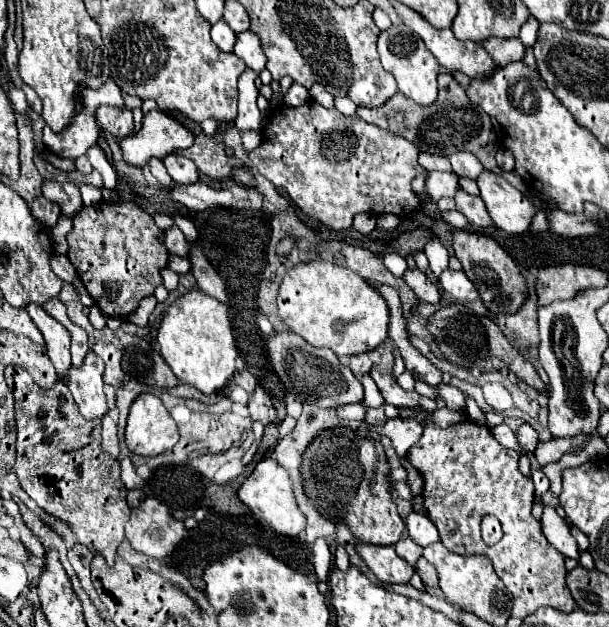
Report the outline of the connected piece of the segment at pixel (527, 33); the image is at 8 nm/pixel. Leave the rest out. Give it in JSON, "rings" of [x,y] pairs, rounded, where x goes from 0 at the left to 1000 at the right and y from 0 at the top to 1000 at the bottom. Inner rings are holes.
{"rings":[[[869,27],[865,37],[859,37],[859,43],[856,43],[856,56],[852,56],[852,59],[856,59],[859,69],[865,69],[865,75],[875,75],[875,72],[878,72],[885,40],[888,40],[888,37],[885,37],[878,27]]]}

